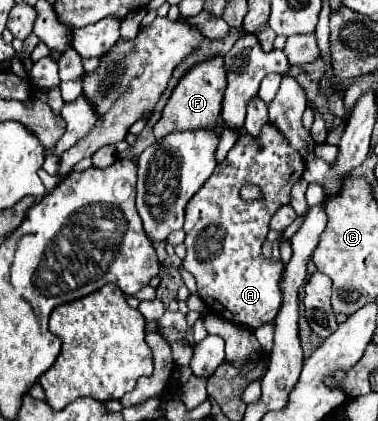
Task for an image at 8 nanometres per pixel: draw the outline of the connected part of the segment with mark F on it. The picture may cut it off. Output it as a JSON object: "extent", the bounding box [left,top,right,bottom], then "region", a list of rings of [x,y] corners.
{"extent":[153,56,225,140],"region":[[[217,56],[209,62],[203,62],[189,70],[173,90],[161,120],[155,124],[153,134],[157,140],[165,138],[171,132],[183,132],[183,130],[199,130],[199,128],[217,128],[219,126],[219,114],[221,114],[221,100],[225,92],[225,68],[223,58]]]}

